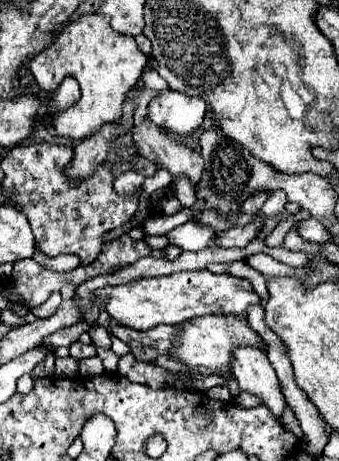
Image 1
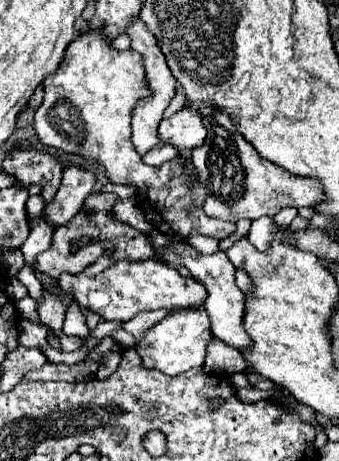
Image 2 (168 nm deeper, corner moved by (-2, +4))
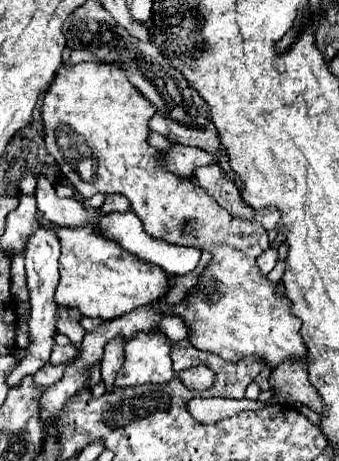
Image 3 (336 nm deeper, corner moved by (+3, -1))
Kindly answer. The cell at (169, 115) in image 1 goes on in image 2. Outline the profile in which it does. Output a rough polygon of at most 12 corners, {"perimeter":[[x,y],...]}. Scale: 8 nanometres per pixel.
{"perimeter":[[180,110],[158,126],[178,152],[202,146],[206,128],[198,110]]}

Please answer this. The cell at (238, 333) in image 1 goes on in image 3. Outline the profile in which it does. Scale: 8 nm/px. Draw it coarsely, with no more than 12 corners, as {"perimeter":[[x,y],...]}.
{"perimeter":[[137,331],[125,345],[115,385],[175,379],[173,343],[163,331]]}

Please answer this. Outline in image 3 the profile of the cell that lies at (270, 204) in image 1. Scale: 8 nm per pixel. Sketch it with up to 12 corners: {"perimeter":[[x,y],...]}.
{"perimeter":[[277,247],[269,249],[259,257],[259,269],[263,273],[275,267]]}

